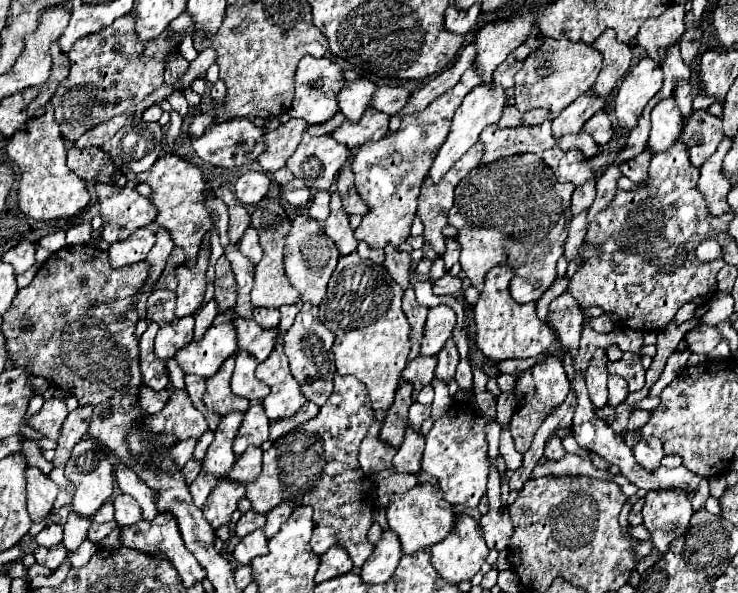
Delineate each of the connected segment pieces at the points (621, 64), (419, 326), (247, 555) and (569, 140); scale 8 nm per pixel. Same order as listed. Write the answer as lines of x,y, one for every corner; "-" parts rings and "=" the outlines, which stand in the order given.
607,29
593,47
603,55
603,69
591,89
597,97
609,101
617,83
627,75
631,67
631,49
625,43
619,43
613,29
=
409,287
403,295
403,311
407,315
407,321
411,325
411,353
409,353
409,361
415,359
419,355
419,341
423,337
423,325
427,319
427,307
419,305
415,299
415,291
413,287
=
257,529
257,531
249,533
247,537
243,537
243,539
237,543
237,547
235,547
235,551
233,551
233,557
235,557
241,565
249,565
255,557
267,553
267,541
269,541
269,539
265,537
263,529
=
579,131
579,133
573,133
573,135
565,135
559,139
557,143
563,151
569,151
569,149
579,149
587,159
591,159
593,155
599,153
599,147
597,143
593,141
593,137
585,131

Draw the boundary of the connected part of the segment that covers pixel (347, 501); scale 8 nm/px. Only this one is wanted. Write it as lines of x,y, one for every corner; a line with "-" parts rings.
335,375
335,387
329,397
329,401
321,407
321,413
299,425
295,431
287,433
285,437
277,439
269,451
263,453
263,471
261,475
245,485
245,497
251,501
251,507
255,513
269,513
275,505
279,505
283,499
295,497
299,505
311,505
315,509
313,513
314,529
310,545
317,555
323,555
333,545
343,545
353,559
355,567
361,567
369,555
373,553
373,545
367,541
367,531
373,523
373,507
371,507
371,481
363,473
357,455
359,445
363,437
367,435
371,423
375,421
375,411
369,405
369,397
365,391
365,385
357,381
351,375

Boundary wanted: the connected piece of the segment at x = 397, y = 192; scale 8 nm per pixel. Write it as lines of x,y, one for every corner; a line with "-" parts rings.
469,67
463,73
461,81
451,91
437,97
423,113
407,115
395,135
389,133
377,143
367,143
357,151
351,163
355,173
355,185
361,199
369,205
371,211
355,229
355,239
365,241
371,249
385,249
387,245
399,247
409,237
419,189
429,171
429,165
449,133
449,125
453,121
457,105
461,105
461,99
477,85
481,85
481,77
477,77
477,69

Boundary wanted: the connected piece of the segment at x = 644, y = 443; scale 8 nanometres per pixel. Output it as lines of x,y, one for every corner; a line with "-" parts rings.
655,437
641,439
641,441
633,447
633,453
635,453
637,463
639,463
643,469
647,469
647,471
657,469
657,467
661,465
661,459
665,457
661,441
655,439

